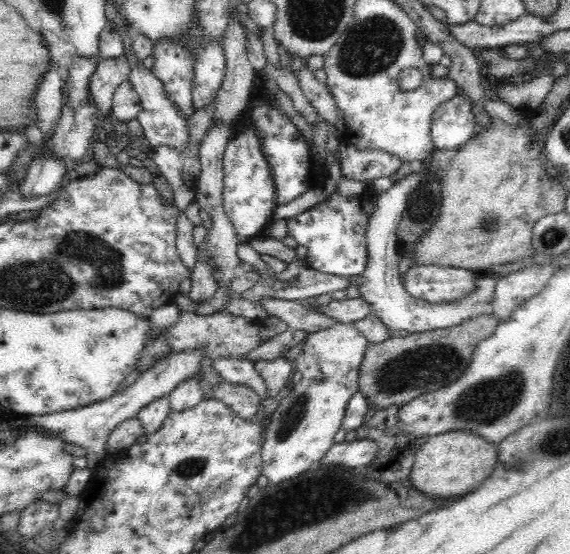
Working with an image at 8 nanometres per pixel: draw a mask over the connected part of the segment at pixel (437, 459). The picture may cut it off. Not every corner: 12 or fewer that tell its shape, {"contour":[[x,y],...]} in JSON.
{"contour":[[468,429],[428,437],[409,484],[429,497],[479,487],[498,444]]}

